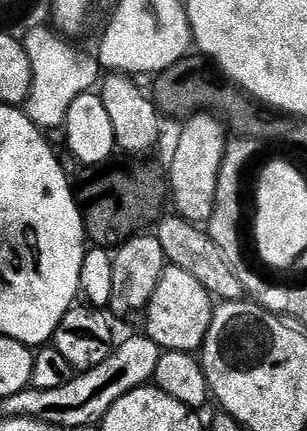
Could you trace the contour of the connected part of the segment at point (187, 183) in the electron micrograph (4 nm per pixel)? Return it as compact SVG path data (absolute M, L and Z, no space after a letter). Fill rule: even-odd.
M208 111L184 118L179 148L175 161L167 169L167 189L171 194L176 216L194 223L208 222L215 207L215 191L219 183L219 171L223 167L227 144L227 125L220 116Z

